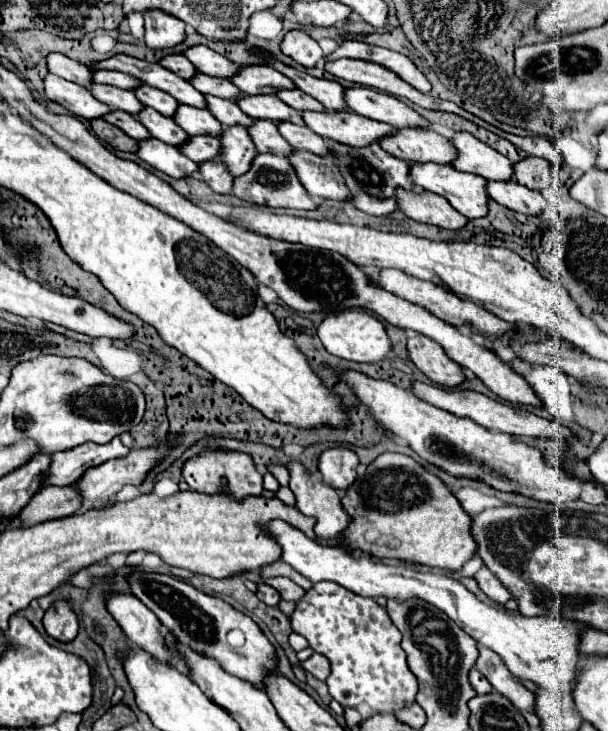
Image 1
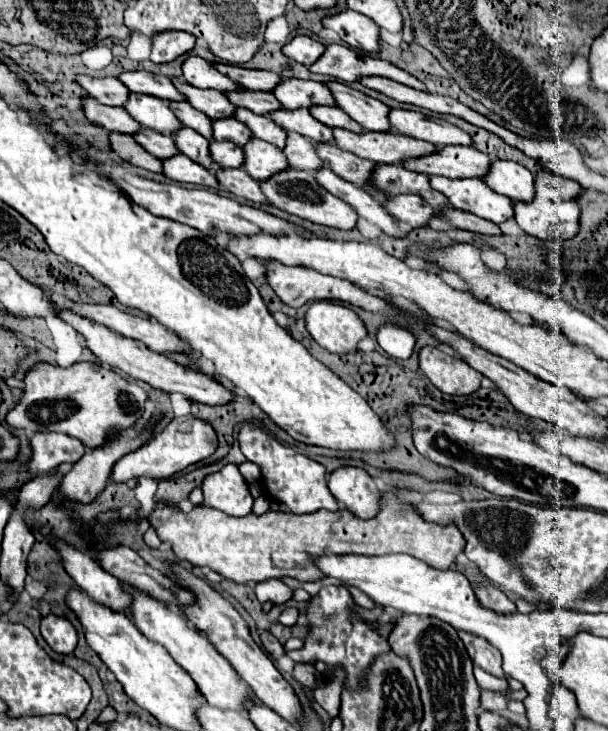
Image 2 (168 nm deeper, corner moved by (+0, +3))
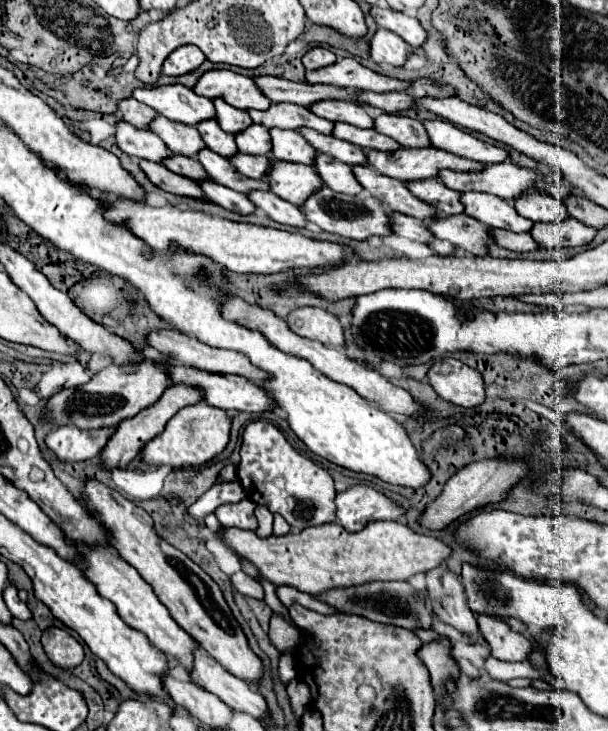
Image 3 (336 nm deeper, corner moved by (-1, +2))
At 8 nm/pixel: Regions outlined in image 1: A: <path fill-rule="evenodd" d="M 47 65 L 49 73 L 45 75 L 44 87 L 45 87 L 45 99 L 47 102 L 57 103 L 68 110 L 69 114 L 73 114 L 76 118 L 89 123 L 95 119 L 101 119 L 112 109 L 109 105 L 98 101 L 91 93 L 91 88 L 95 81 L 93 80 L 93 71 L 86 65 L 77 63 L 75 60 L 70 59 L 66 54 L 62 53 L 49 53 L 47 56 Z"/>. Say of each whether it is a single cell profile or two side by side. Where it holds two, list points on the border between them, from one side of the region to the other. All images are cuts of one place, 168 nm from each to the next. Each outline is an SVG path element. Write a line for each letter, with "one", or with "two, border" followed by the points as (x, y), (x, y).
A: two, border (49, 73), (51, 72), (76, 82), (90, 90)

